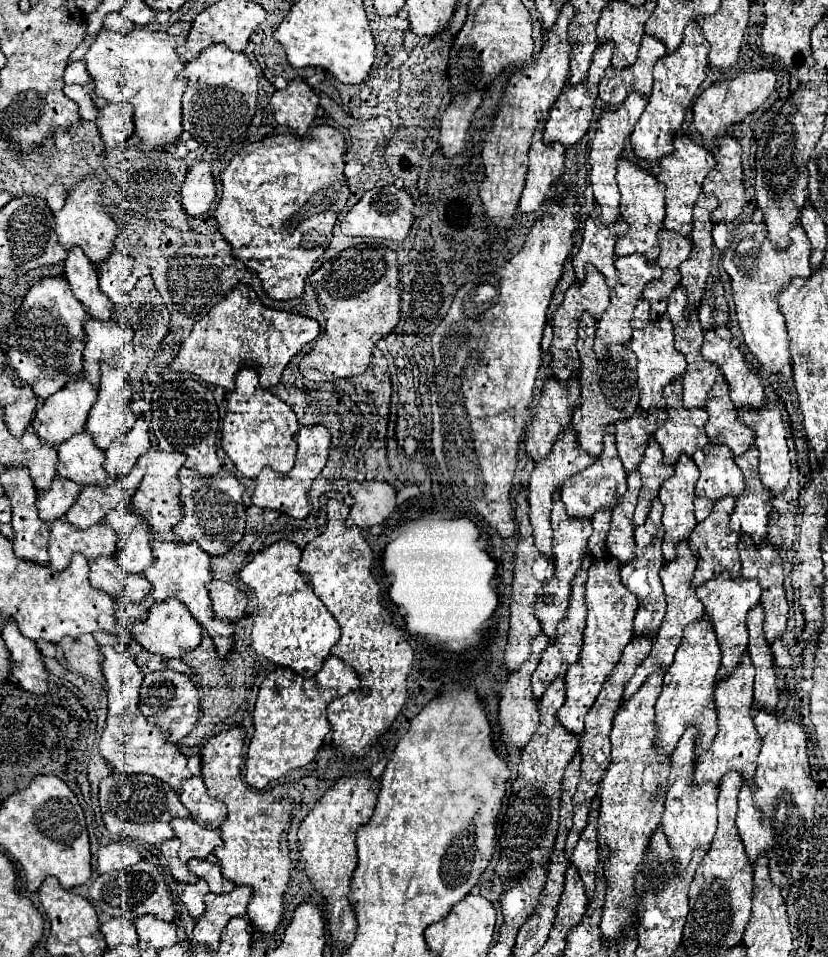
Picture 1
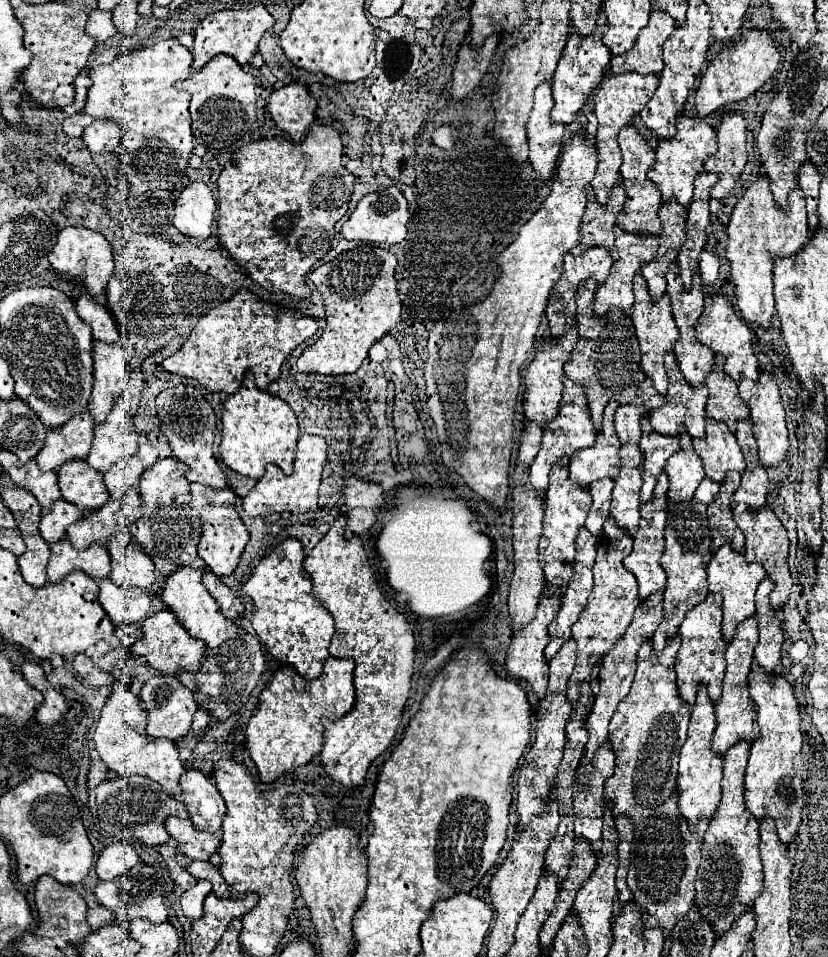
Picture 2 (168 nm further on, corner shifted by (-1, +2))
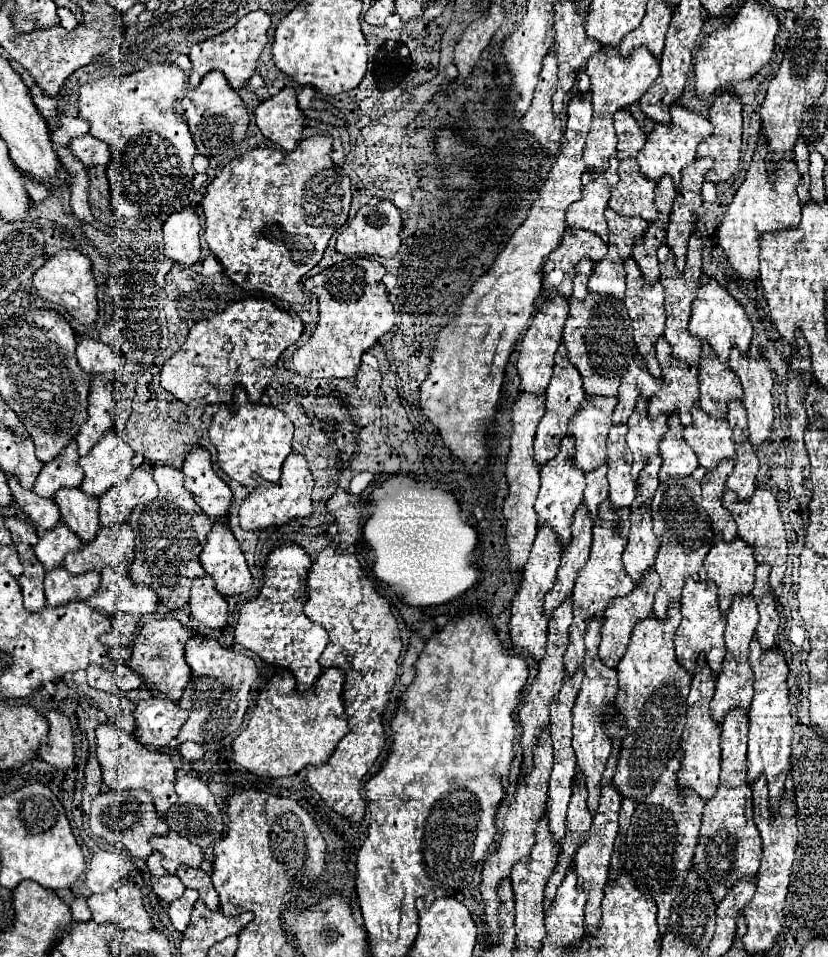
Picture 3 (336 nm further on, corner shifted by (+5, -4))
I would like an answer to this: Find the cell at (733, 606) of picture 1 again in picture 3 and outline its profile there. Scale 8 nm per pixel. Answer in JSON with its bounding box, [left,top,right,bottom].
[700,537,756,615]

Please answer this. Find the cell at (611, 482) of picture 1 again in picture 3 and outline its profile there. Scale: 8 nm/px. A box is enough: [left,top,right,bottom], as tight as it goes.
[568,397,616,471]

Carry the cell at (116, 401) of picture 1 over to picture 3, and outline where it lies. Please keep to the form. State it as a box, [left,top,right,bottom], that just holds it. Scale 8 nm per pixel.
[78,427,132,497]

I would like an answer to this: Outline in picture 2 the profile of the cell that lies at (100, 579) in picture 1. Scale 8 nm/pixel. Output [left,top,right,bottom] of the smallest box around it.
[98,579,152,627]

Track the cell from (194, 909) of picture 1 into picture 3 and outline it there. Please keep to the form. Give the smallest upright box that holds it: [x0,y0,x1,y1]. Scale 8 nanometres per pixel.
[168,889,198,931]

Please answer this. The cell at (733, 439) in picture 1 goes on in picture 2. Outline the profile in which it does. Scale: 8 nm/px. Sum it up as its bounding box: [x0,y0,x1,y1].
[706,355,748,431]

